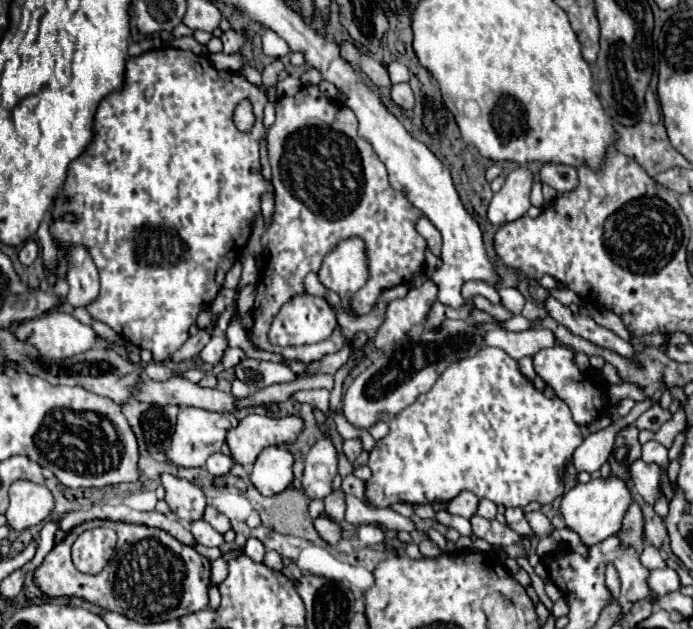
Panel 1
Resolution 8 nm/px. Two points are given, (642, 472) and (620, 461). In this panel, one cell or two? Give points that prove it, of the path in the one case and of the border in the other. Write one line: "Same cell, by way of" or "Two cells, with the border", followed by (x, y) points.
Two cells, with the border (634, 493), (633, 485), (631, 484), (631, 466), (632, 463), (635, 463), (637, 460), (640, 460), (641, 458)

